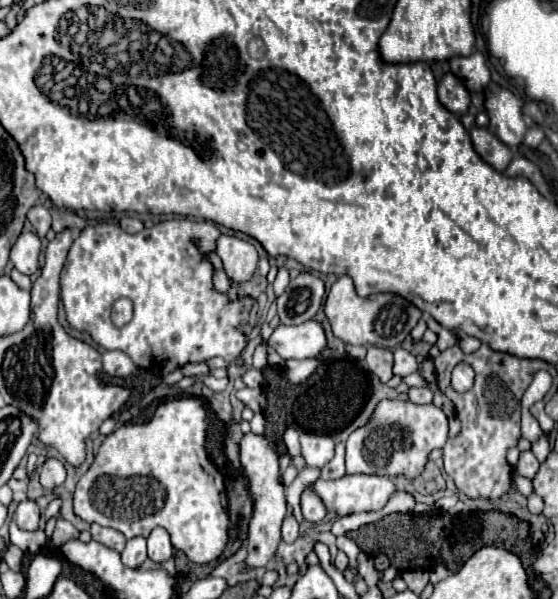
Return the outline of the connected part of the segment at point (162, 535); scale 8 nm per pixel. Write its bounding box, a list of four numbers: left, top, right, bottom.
[147,528,173,562]

